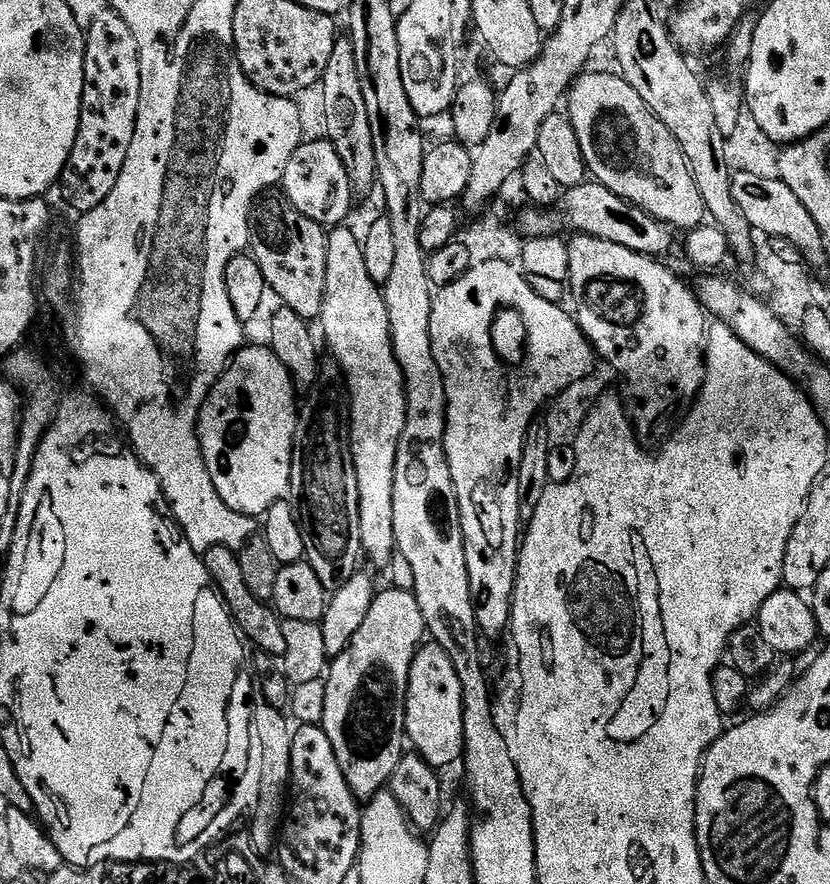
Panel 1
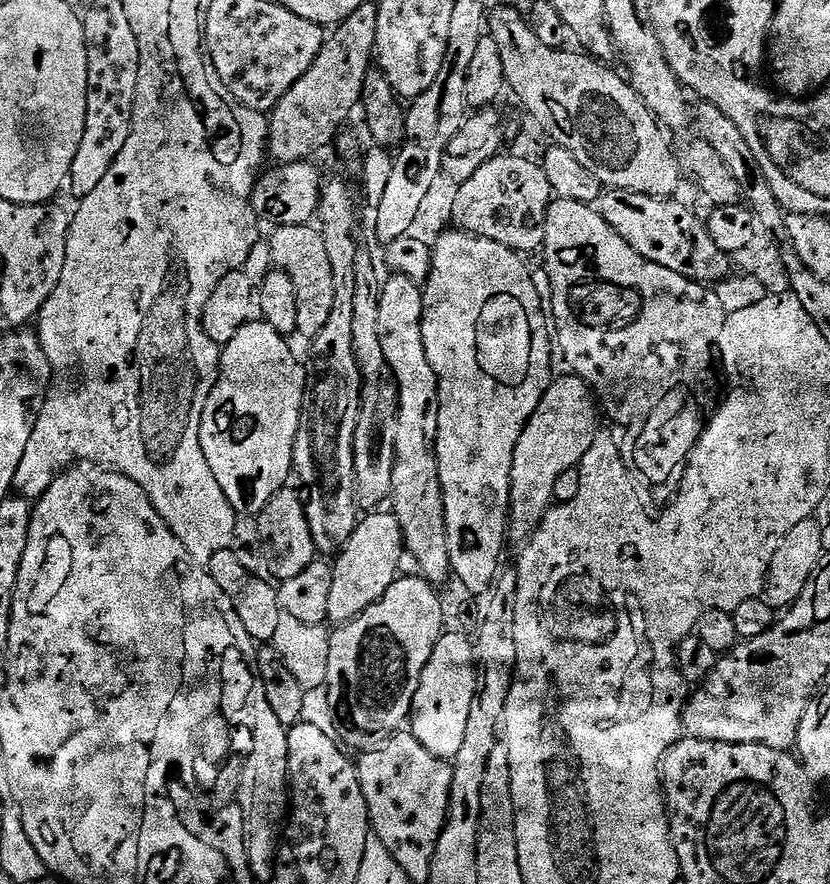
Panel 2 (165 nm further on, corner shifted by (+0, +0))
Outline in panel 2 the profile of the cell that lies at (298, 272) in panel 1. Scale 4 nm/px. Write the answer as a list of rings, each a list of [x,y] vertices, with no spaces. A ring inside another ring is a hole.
[[[308,224],[279,225],[270,236],[272,263],[277,269],[290,274],[294,290],[298,290],[298,326],[296,332],[305,338],[317,336],[334,310],[334,274],[330,274],[330,257],[326,255],[326,242],[315,227]]]

